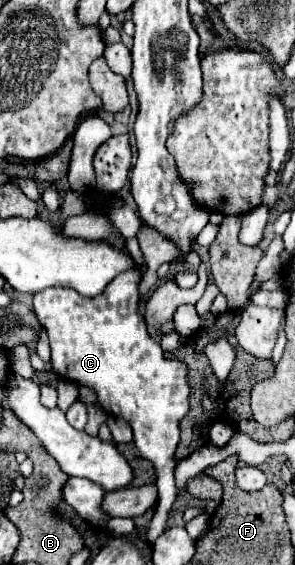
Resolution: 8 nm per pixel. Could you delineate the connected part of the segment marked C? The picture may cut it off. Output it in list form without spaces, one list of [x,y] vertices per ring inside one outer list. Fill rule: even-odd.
[[[138,267],[128,269],[114,277],[108,287],[94,299],[82,297],[74,289],[42,289],[34,293],[34,313],[40,325],[46,327],[52,347],[52,367],[58,377],[68,379],[76,385],[84,385],[96,391],[100,407],[108,415],[124,417],[132,431],[134,431],[134,445],[138,453],[148,459],[156,473],[158,485],[158,507],[152,519],[152,527],[148,529],[148,541],[154,541],[164,529],[168,511],[176,499],[176,483],[174,483],[174,469],[176,469],[176,445],[178,445],[178,423],[188,411],[188,379],[186,379],[186,365],[176,359],[166,359],[160,343],[156,343],[148,331],[146,321],[140,313],[140,291],[138,285],[142,283],[142,271]]]

